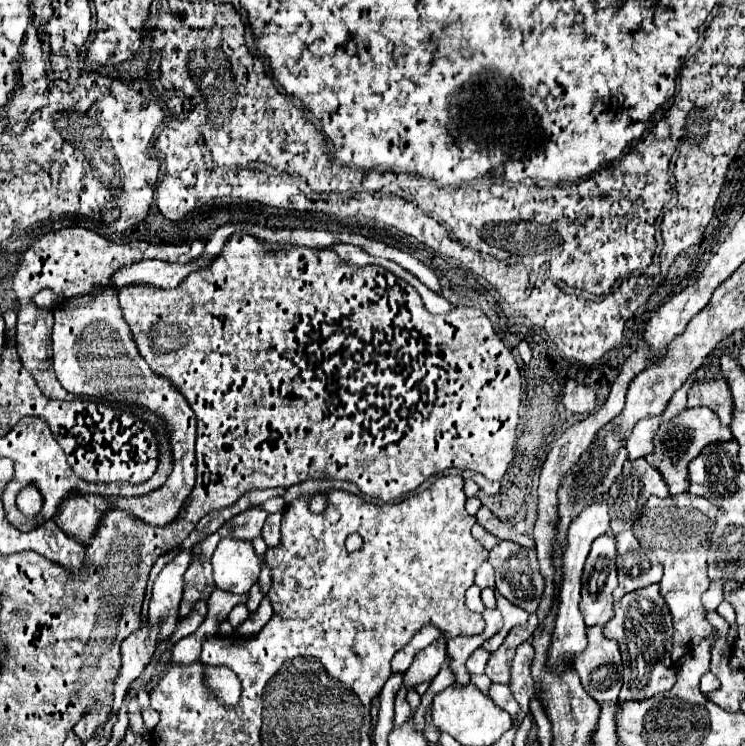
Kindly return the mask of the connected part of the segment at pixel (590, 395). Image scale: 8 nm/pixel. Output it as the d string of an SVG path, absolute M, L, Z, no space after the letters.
M575 380L565 382L563 406L575 414L591 414L595 410L595 392L589 386L581 386Z

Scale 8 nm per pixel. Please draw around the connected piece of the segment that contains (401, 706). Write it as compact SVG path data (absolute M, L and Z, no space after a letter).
M401 686L395 696L395 728L401 726L409 718L409 704L405 700L405 694L407 694L407 688Z

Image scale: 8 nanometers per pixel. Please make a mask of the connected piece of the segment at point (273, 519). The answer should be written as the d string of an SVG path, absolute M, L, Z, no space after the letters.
M281 512L269 514L263 526L263 538L269 548L281 544Z

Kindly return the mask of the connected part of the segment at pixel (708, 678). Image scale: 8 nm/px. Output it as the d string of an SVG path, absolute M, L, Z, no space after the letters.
M707 672L703 678L701 678L701 692L703 694L707 694L707 692L711 692L711 690L717 690L721 684L719 684L719 680L717 680L717 676L713 674L713 672Z

